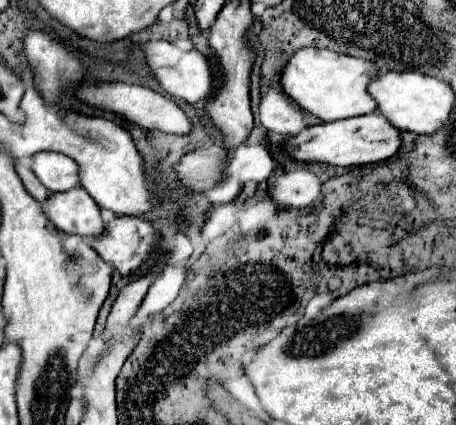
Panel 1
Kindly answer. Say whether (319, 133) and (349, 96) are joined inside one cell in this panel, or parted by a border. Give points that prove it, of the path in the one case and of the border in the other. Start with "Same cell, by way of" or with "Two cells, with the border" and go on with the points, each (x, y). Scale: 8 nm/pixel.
Two cells, with the border (328, 122), (335, 122), (336, 120), (345, 120), (346, 118), (353, 118), (354, 116), (363, 116), (364, 114), (369, 114), (377, 111)

